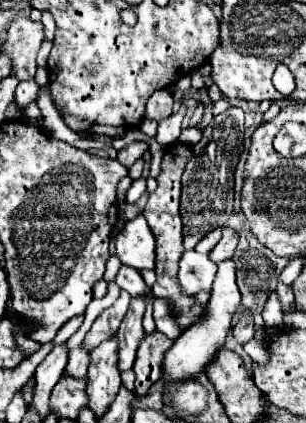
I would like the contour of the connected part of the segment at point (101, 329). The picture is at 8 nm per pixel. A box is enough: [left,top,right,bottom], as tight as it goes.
[81,292,131,352]

